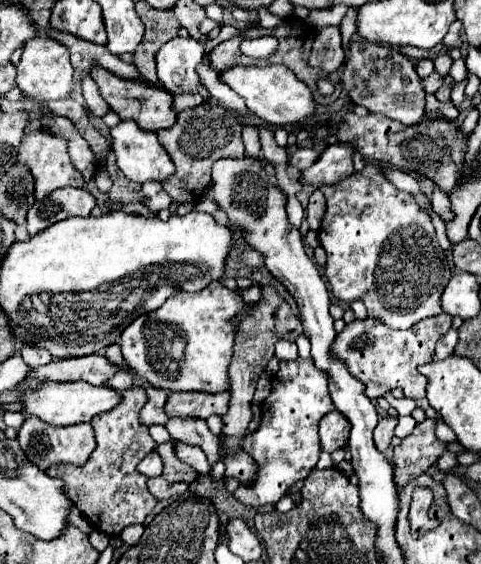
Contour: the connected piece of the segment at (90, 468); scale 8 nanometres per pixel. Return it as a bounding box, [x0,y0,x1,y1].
[49,386,157,536]

